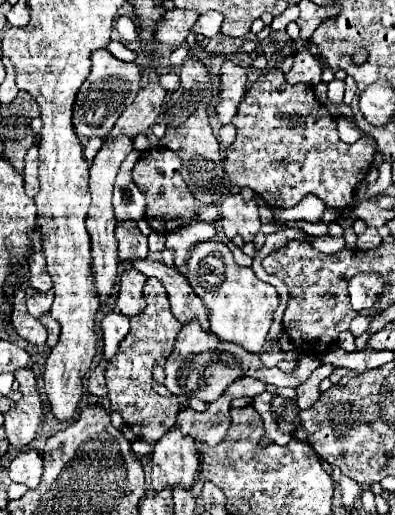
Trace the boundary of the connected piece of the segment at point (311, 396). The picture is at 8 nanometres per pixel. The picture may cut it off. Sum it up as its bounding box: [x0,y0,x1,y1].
[296,363,334,409]

